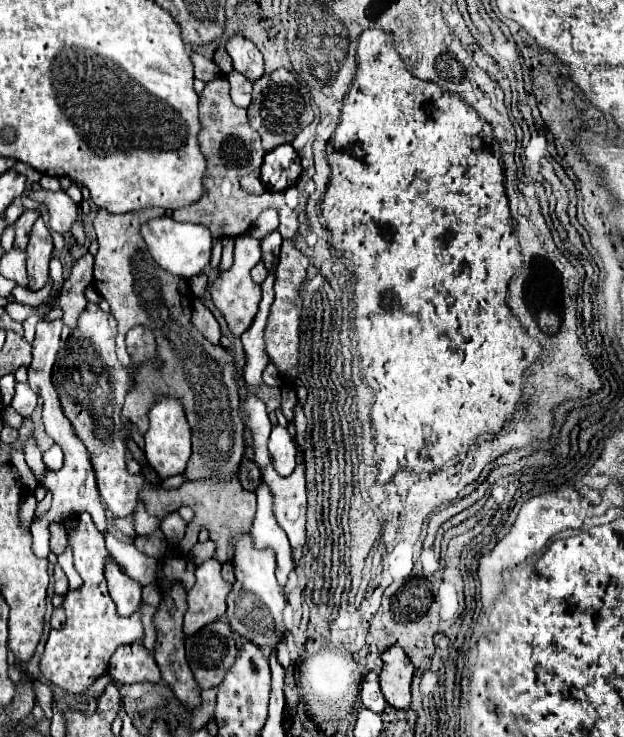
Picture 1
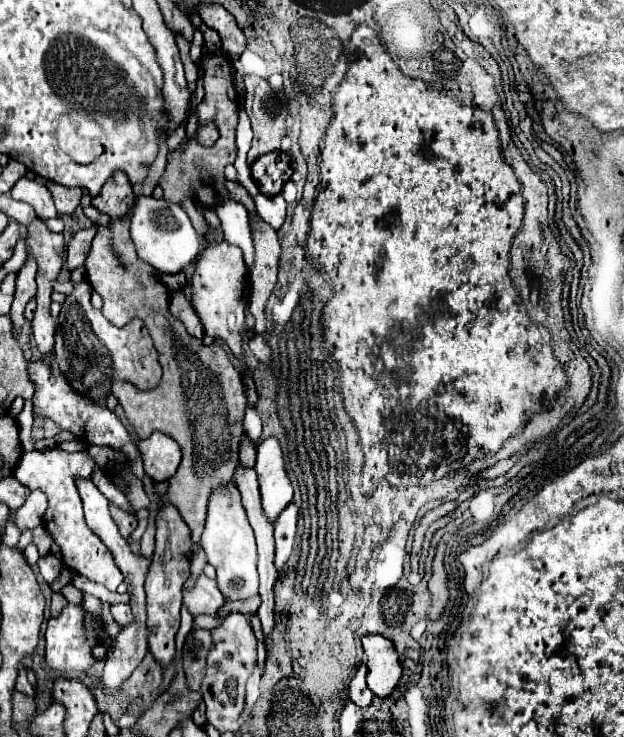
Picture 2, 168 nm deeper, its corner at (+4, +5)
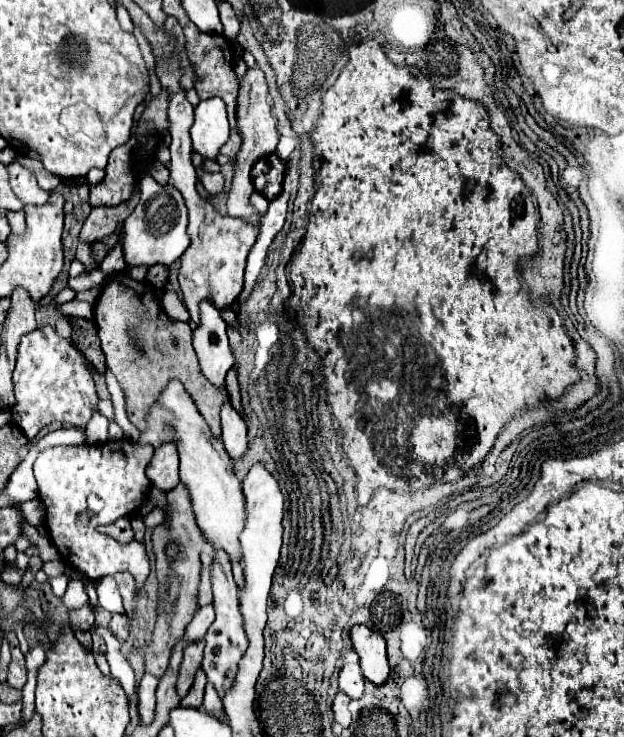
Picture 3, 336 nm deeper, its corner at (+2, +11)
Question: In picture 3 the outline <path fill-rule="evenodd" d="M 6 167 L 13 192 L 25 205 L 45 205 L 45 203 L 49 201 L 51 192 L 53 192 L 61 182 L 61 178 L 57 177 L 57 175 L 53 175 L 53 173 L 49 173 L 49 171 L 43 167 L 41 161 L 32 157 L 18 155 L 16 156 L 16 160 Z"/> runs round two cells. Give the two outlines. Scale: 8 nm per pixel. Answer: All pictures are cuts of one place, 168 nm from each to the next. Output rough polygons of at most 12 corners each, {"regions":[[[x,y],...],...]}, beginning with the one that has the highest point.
{"regions":[[[24,155],[16,161],[34,173],[41,189],[53,192],[61,178],[41,161]],[[16,160],[6,167],[10,185],[25,205],[40,206],[51,192]]]}

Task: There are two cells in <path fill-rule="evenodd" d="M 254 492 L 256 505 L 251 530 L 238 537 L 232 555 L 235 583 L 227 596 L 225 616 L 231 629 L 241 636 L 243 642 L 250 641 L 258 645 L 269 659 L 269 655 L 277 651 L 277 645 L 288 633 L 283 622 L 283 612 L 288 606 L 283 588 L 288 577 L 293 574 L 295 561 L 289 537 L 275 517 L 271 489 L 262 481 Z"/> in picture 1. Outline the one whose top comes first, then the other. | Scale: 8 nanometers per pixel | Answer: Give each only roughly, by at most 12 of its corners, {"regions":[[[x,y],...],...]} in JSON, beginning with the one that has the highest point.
{"regions":[[[262,481],[248,534],[255,548],[274,552],[284,587],[295,567],[289,537],[275,517],[273,494]],[[236,541],[226,619],[243,642],[277,651],[288,602],[275,554]]]}

